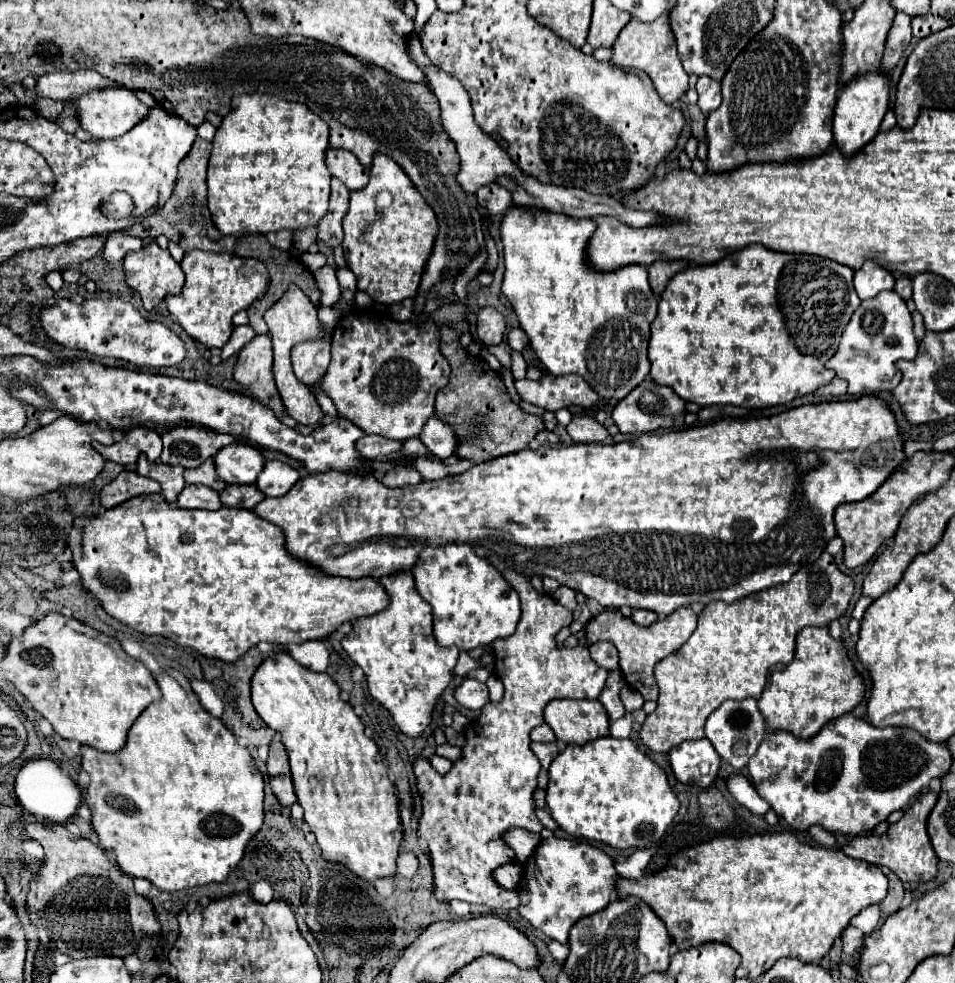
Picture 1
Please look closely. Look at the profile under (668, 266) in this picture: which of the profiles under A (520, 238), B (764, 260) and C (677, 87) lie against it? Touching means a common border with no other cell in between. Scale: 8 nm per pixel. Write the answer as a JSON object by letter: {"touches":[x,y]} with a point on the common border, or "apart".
{"A":{"touches":[649,284]},"B":{"touches":[671,278]},"C":"apart"}

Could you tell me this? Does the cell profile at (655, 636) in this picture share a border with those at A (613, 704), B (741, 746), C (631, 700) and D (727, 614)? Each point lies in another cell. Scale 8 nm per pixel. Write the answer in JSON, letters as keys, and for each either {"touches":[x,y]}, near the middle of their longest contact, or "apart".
{"A":{"touches":[623,675]},"B":"apart","C":{"touches":[636,691]},"D":{"touches":[668,655]}}

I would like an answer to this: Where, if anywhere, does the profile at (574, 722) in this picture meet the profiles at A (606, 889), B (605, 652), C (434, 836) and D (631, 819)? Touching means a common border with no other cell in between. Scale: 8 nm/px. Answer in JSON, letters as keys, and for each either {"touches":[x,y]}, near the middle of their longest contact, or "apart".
{"A":"apart","B":"apart","C":{"touches":[564,698]},"D":{"touches":[588,741]}}

